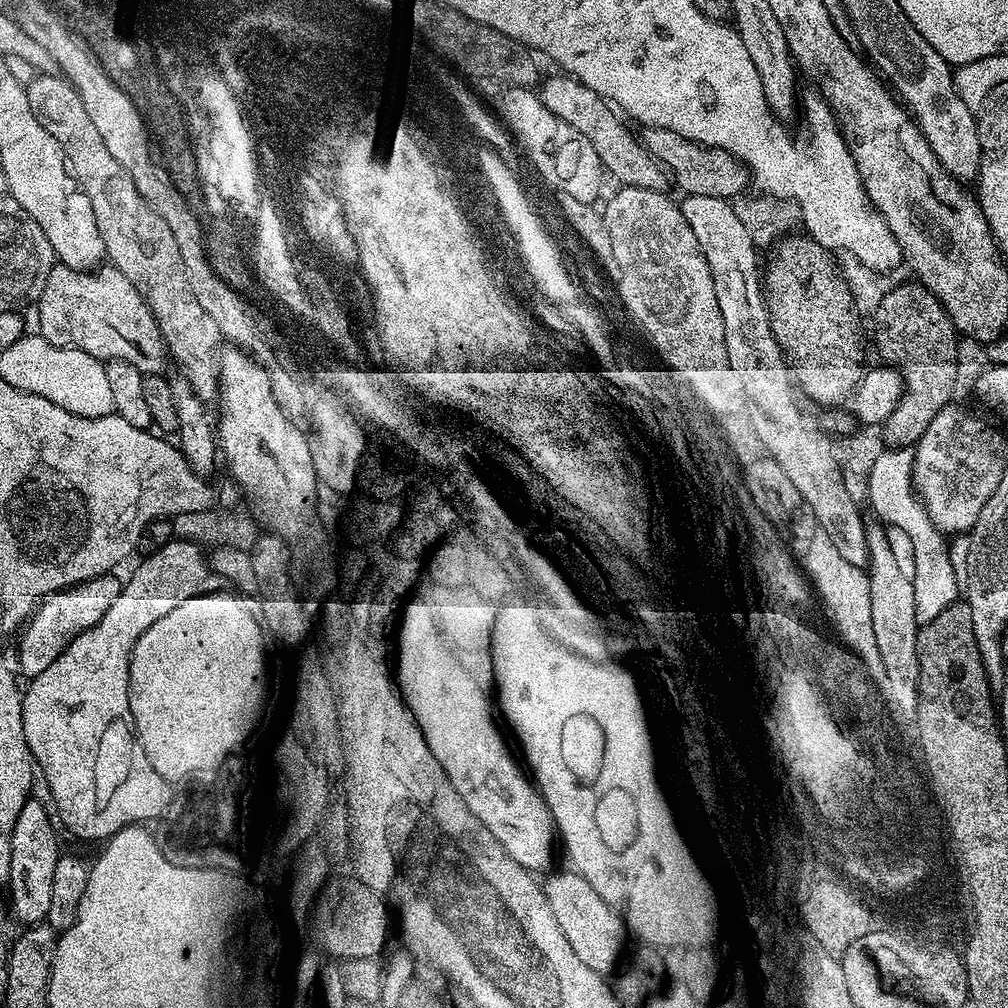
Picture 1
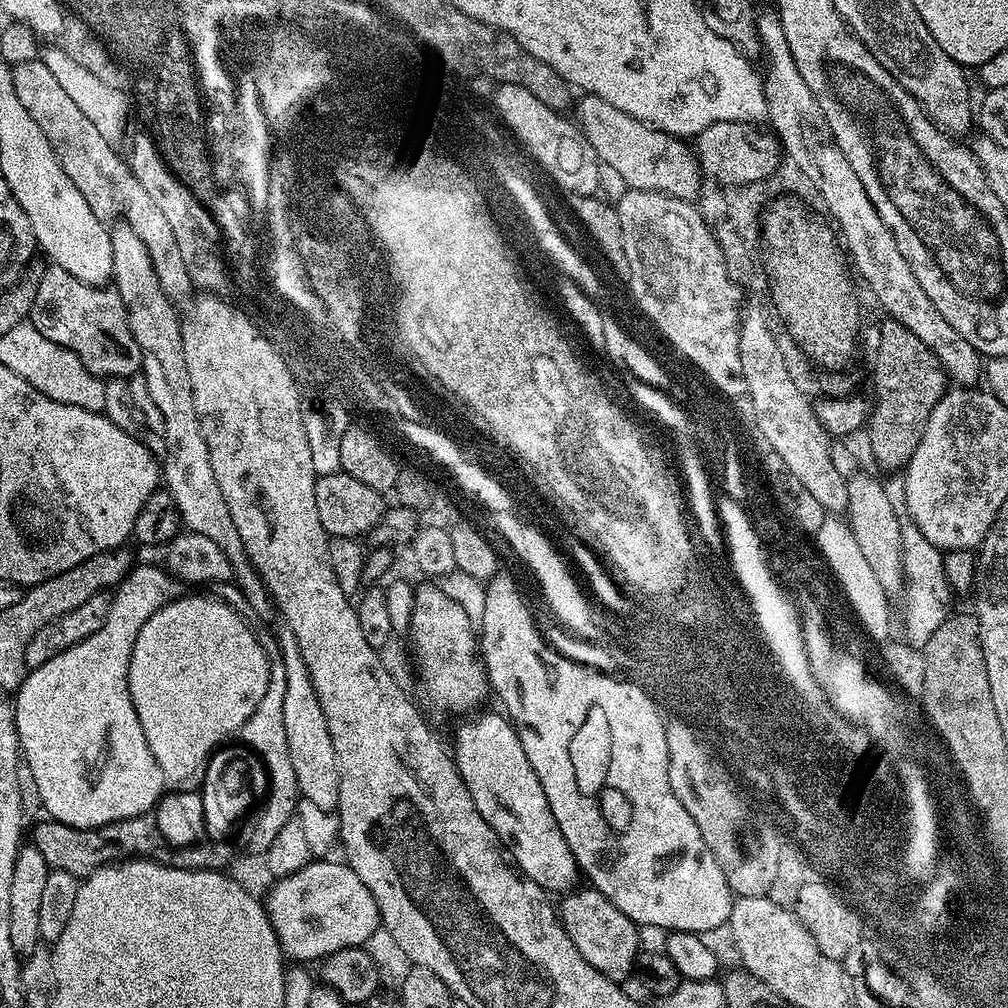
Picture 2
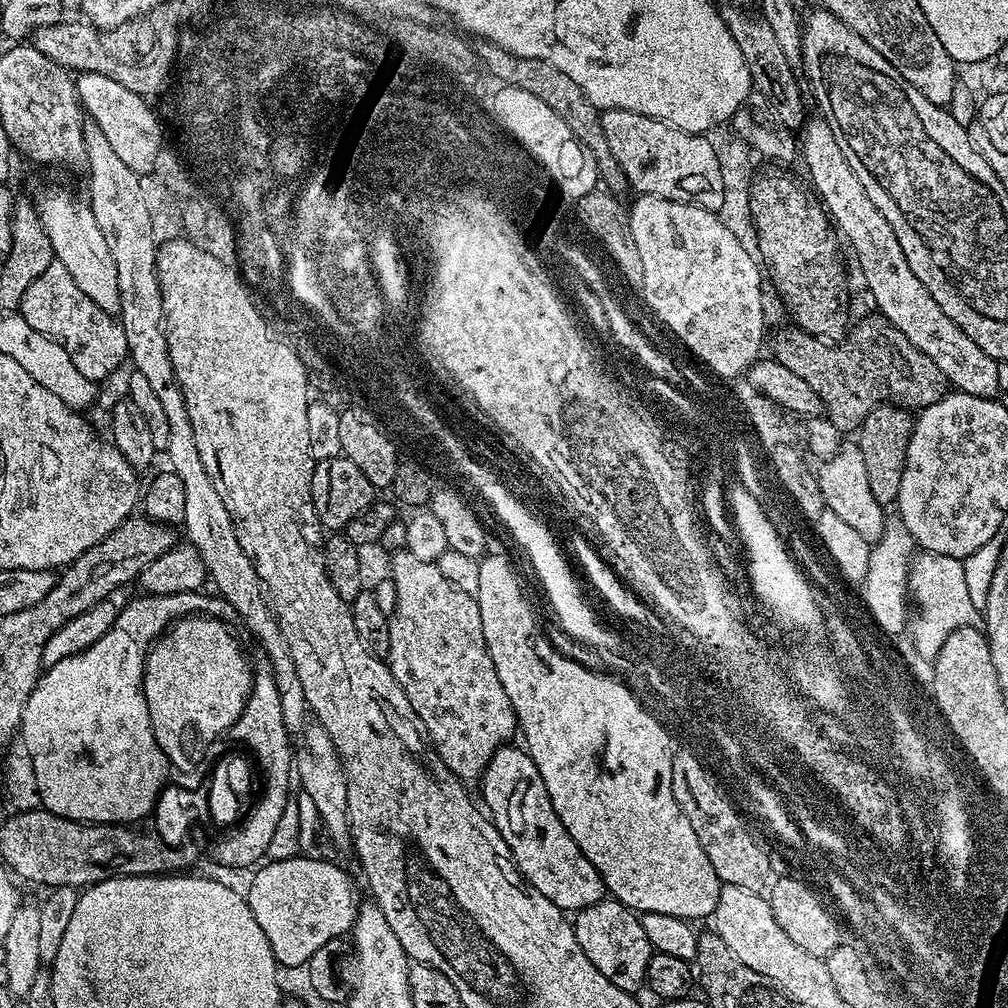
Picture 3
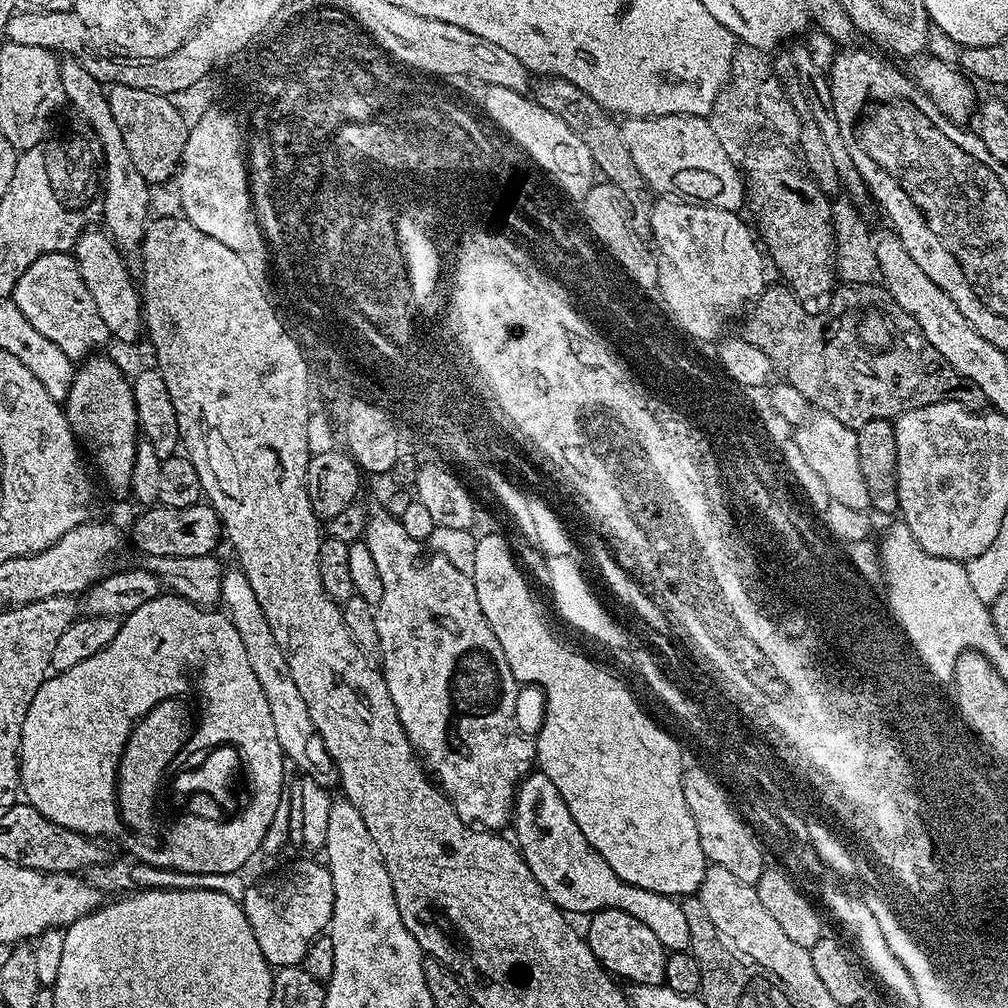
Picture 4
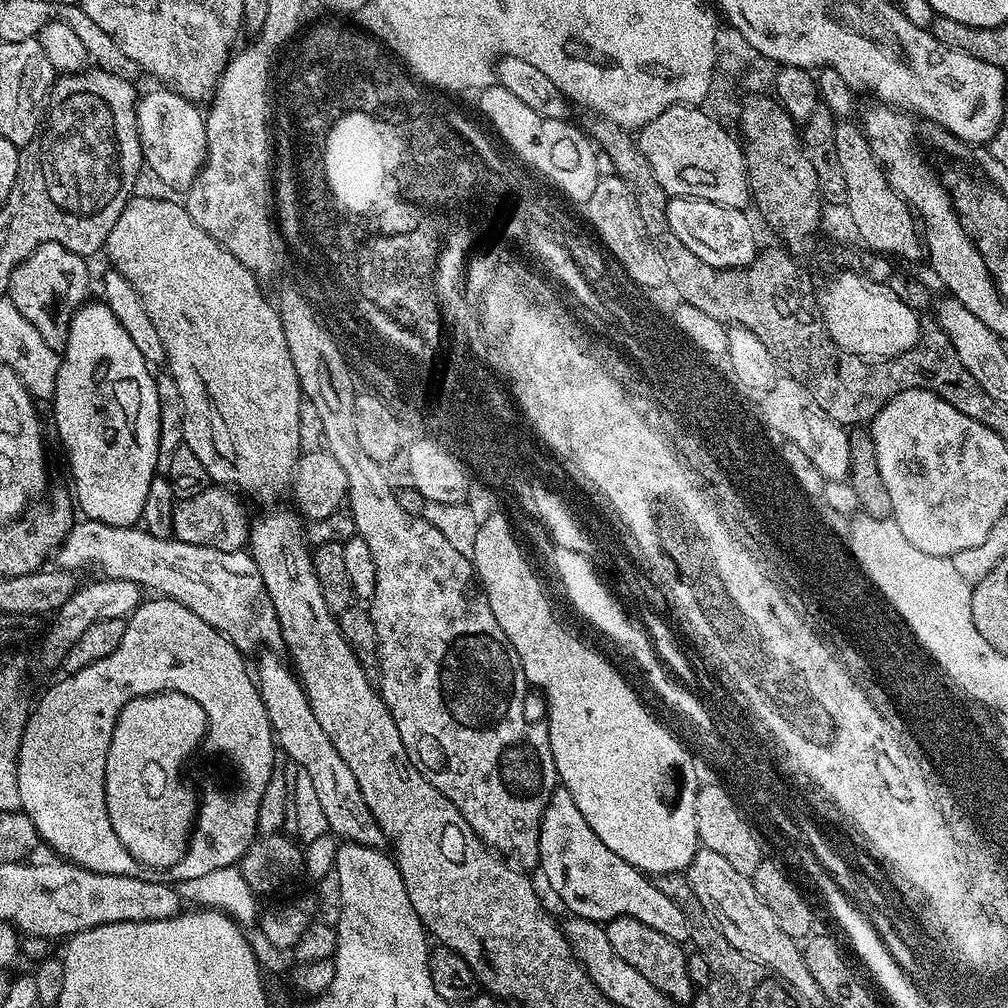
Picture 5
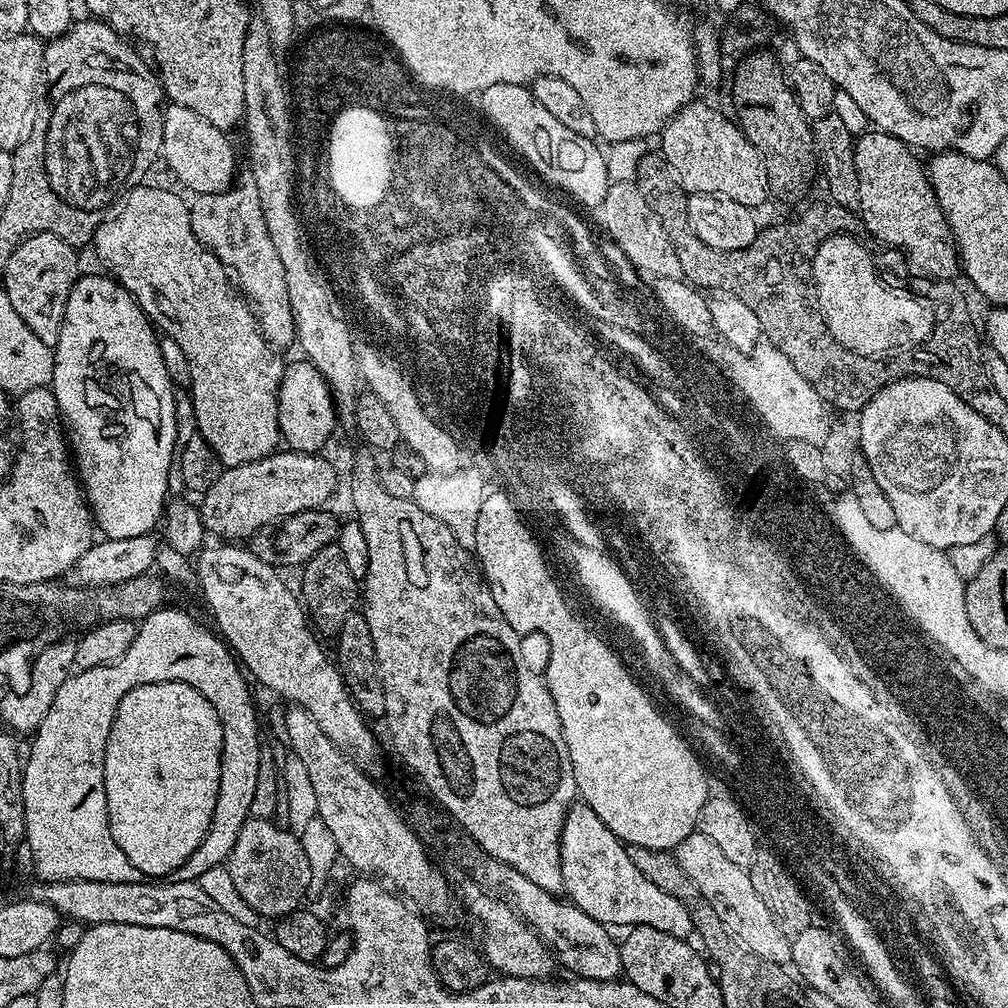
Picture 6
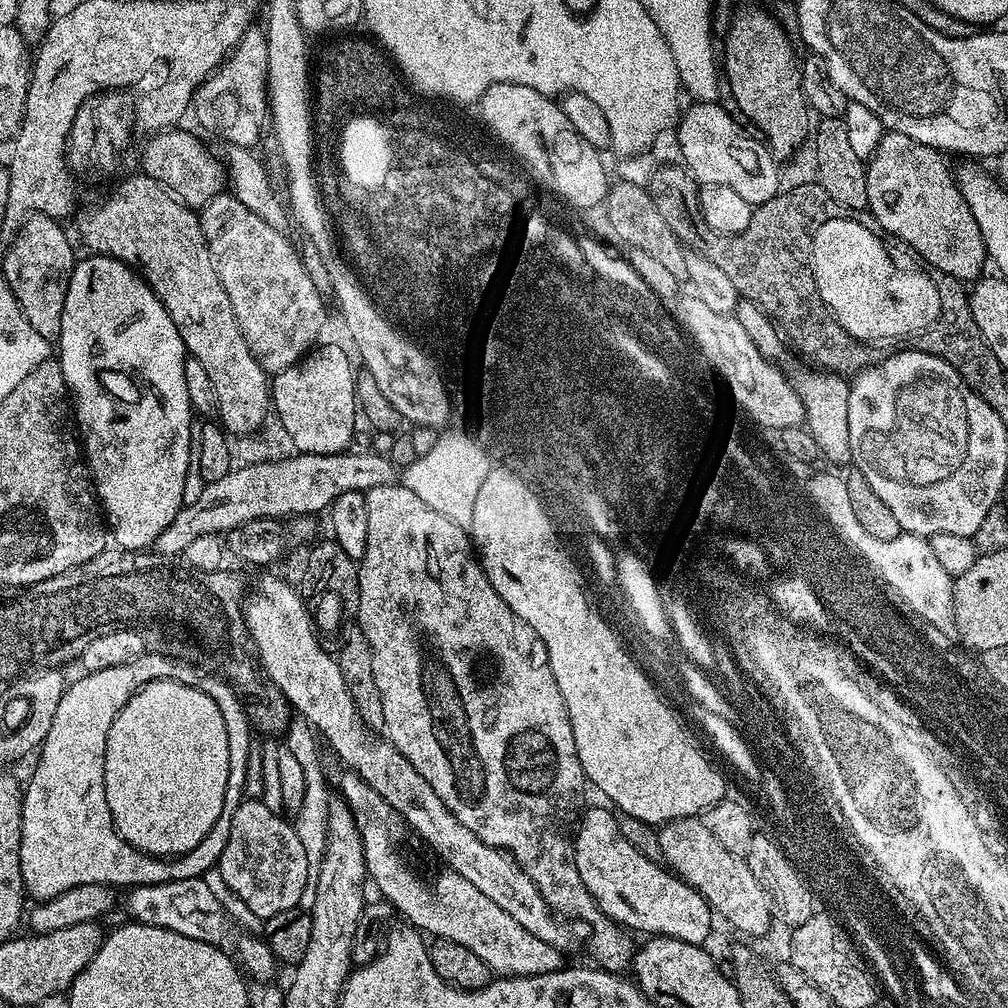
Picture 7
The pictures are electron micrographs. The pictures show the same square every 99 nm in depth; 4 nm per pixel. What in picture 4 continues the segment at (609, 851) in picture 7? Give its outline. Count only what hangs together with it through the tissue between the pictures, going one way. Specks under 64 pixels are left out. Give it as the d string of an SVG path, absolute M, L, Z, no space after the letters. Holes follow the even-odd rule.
M533 771L517 788L514 828L515 824L514 840L526 866L530 866L530 874L534 874L538 886L542 886L544 893L565 913L591 914L601 912L603 908L622 910L643 922L669 953L689 951L690 929L686 914L682 914L680 900L630 886L630 882L618 878L618 874L610 870L606 858L586 842L586 834L578 830L578 822L574 822L570 810L566 810L566 802L562 802L558 786L554 786L544 772Z

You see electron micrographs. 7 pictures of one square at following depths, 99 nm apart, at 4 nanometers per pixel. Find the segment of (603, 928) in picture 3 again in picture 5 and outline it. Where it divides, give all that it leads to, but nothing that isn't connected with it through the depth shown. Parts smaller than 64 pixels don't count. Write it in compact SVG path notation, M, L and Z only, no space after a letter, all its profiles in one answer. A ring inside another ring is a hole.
M619 916L604 924L606 938L610 938L610 946L618 954L618 958L623 958L625 962L630 962L642 978L647 978L649 982L654 982L662 994L674 998L681 1006L688 1006L692 1000L694 985L687 970L688 957L685 950L675 940L666 938L666 934L658 934L658 930L650 930L646 922L638 922L638 918L629 916Z

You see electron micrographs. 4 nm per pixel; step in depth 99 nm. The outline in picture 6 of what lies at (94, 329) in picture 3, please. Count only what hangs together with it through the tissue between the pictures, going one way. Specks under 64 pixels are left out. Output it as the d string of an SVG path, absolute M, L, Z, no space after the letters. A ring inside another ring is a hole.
M35 232L33 236L25 236L12 251L10 262L6 262L6 270L2 274L2 290L10 298L14 310L18 310L18 318L22 318L22 322L26 322L26 326L30 326L30 330L34 330L34 334L38 334L50 349L55 349L62 334L70 290L82 275L76 252L73 245L54 234Z

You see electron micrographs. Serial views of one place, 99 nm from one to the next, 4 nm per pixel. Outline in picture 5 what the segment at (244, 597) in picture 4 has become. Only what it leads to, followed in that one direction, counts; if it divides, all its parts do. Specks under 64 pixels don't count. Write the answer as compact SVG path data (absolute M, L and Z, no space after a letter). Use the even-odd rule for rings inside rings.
M276 650L259 653L260 661L254 664L254 687L260 692L260 704L266 706L268 727L279 751L283 755L285 752L295 767L310 774L331 835L354 844L380 848L385 843L384 832L374 814L370 814L370 806L366 806L362 790L358 790L358 780L350 774L350 766L342 762L342 754L334 750L334 742L326 738L326 730L318 726L318 718L314 718L314 710L310 710L299 676L278 653Z

